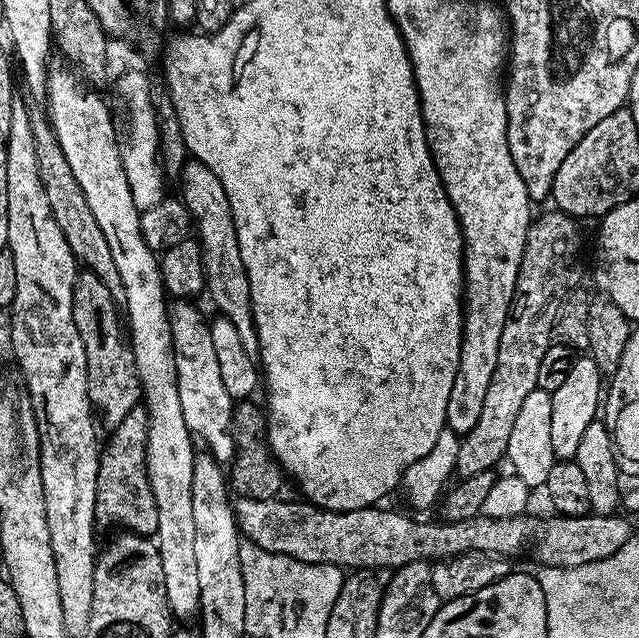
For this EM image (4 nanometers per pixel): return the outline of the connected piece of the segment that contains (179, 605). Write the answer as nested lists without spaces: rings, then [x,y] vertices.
[[[60,58],[51,59],[47,72],[46,112],[55,136],[58,138],[62,154],[66,155],[71,174],[78,182],[79,188],[93,211],[94,218],[109,243],[110,254],[113,255],[114,266],[121,275],[122,288],[126,293],[123,300],[126,328],[134,354],[134,362],[140,379],[142,407],[148,412],[148,437],[146,438],[146,470],[150,478],[150,488],[154,490],[154,502],[158,502],[158,530],[155,534],[158,554],[162,558],[162,575],[166,577],[166,598],[168,608],[173,617],[180,620],[196,620],[200,614],[202,585],[198,579],[198,557],[194,551],[194,462],[197,449],[192,449],[194,437],[186,426],[186,418],[182,418],[182,402],[178,399],[178,382],[176,381],[176,353],[172,350],[172,325],[168,296],[162,286],[159,270],[159,259],[152,248],[146,246],[142,238],[140,213],[134,204],[128,178],[123,167],[120,142],[116,140],[116,130],[112,116],[105,102],[89,90],[79,75]]]

